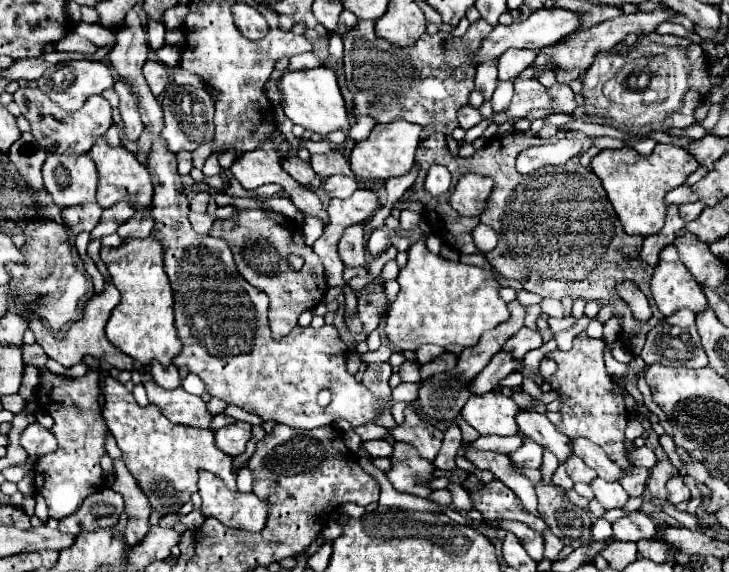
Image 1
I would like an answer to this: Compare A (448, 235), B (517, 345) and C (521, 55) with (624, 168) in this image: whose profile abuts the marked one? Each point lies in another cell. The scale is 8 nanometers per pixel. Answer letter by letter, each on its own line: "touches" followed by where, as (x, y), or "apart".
A: touches (613, 206)
B: apart
C: apart

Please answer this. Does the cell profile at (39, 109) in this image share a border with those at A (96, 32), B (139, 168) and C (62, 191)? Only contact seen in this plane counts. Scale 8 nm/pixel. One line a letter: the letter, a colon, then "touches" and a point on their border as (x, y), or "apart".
A: apart
B: touches (94, 142)
C: touches (66, 154)

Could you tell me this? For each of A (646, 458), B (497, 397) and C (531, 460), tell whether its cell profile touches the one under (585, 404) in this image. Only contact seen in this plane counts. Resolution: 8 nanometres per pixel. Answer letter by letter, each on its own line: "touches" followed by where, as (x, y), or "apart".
A: touches (626, 456)
B: apart
C: apart

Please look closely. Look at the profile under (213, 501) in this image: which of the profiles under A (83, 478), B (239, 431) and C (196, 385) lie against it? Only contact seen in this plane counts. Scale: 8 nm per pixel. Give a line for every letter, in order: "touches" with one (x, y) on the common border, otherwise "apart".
A: apart
B: apart
C: apart

